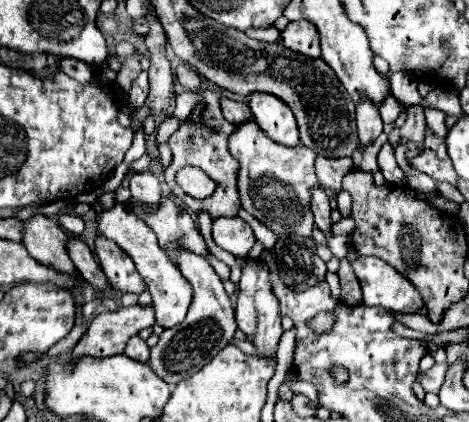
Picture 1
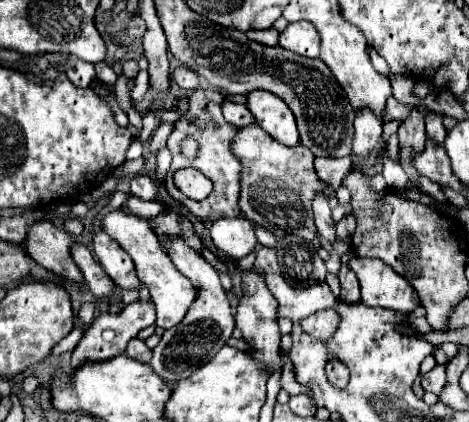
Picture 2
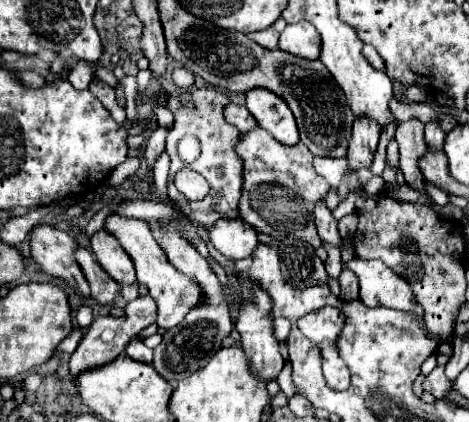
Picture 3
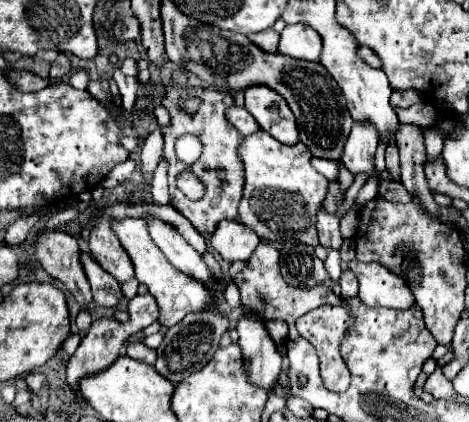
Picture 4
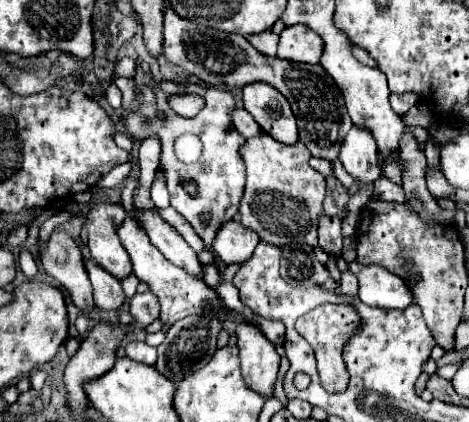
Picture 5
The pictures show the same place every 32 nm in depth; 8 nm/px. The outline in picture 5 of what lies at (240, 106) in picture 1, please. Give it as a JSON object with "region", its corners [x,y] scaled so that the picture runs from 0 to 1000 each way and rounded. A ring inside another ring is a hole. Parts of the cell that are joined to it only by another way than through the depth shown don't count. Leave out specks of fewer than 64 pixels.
{"region":[[[499,256],[490,275],[495,275],[495,289],[499,289],[503,308],[507,308],[520,327],[537,327],[537,322],[554,318],[554,299],[546,294],[546,284],[542,284],[520,256]]]}

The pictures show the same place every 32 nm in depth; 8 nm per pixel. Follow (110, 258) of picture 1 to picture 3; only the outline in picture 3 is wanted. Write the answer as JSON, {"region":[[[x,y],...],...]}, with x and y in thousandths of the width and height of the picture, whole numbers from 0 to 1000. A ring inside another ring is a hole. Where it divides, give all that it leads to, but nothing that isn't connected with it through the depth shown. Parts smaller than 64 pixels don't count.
{"region":[[[222,540],[196,559],[196,592],[209,626],[256,678],[290,668],[290,645],[286,645],[286,626],[277,621],[277,607],[264,597],[252,569],[235,559]]]}

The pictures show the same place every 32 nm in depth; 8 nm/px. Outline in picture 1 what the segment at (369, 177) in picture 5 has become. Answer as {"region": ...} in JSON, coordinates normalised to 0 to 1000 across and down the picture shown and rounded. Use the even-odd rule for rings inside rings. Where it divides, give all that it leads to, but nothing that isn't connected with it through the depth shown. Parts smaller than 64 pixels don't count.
{"region":[[[772,232],[759,246],[759,294],[763,294],[768,346],[785,346],[793,332],[802,332],[810,322],[814,280],[806,270],[806,251],[793,246],[793,237]]]}

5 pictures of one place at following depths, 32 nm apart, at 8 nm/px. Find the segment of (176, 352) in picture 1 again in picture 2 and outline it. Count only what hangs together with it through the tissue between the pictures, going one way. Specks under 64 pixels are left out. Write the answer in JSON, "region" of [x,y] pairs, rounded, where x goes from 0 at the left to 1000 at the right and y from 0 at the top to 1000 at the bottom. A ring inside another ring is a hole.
{"region":[[[371,564],[354,578],[354,597],[367,611],[371,630],[414,673],[418,682],[418,711],[405,725],[397,754],[384,763],[384,773],[371,773],[354,782],[337,810],[337,820],[324,829],[324,853],[320,867],[324,877],[358,910],[375,910],[461,844],[461,834],[482,815],[482,806],[499,787],[499,749],[495,749],[495,725],[486,711],[482,687],[469,673],[465,645],[435,616],[431,602],[414,597],[401,588],[388,569]]]}

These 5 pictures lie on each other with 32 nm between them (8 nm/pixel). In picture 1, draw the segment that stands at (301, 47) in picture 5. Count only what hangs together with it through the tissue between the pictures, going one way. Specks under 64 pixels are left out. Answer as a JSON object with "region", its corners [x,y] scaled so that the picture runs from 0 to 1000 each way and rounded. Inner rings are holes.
{"region":[[[657,47],[618,52],[597,76],[597,100],[627,123],[640,123],[661,137],[682,137],[682,85],[674,62]]]}

